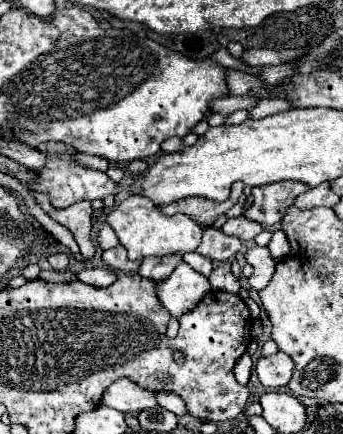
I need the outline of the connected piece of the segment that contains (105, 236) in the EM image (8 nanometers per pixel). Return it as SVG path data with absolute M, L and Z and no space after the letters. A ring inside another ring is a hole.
M104 224L102 230L98 232L98 246L100 246L102 250L108 250L108 248L114 248L116 244L118 244L118 238L116 238L114 230L112 230L108 224Z

